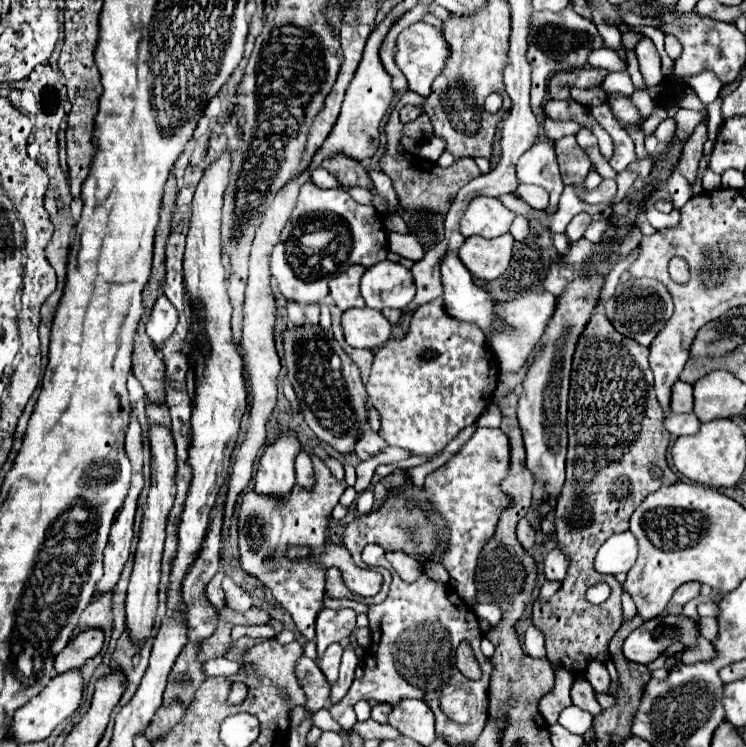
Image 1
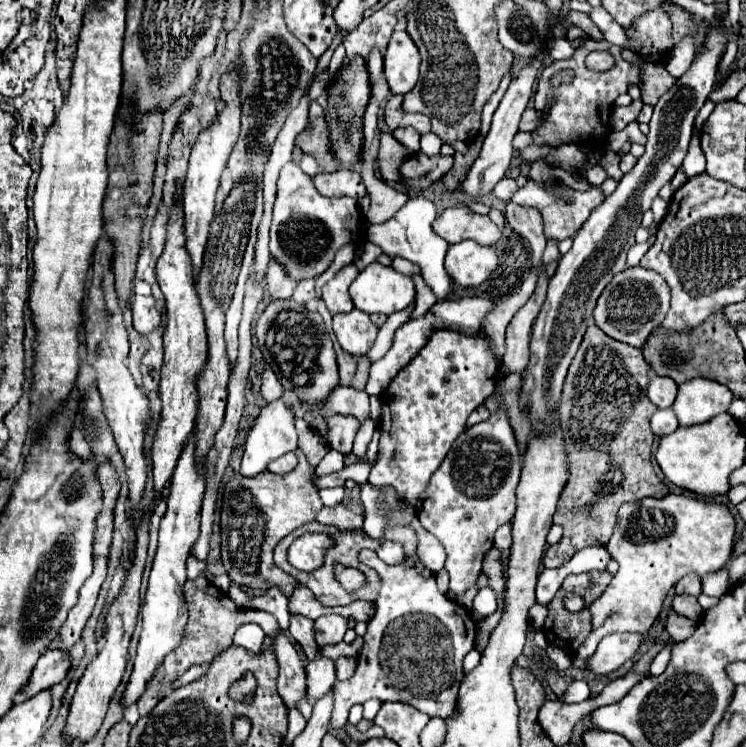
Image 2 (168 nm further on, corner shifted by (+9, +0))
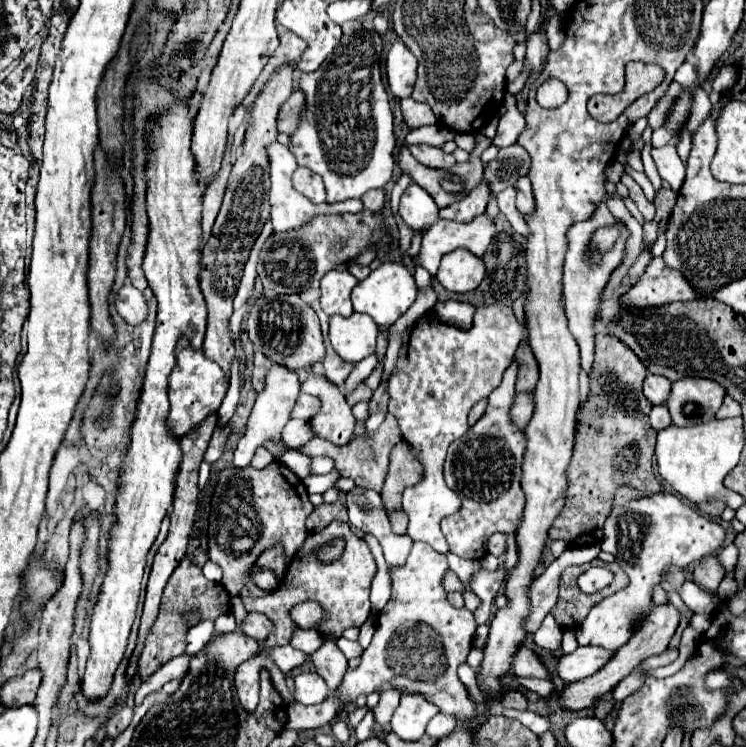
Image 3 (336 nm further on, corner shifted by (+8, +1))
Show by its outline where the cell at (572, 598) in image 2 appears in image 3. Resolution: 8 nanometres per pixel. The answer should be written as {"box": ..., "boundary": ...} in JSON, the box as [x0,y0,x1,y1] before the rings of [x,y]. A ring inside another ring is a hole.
{"box":[578,491,724,649],"boundary":[[[668,491],[636,495],[624,505],[614,505],[606,519],[600,547],[602,551],[616,555],[616,563],[626,571],[630,583],[592,607],[584,623],[578,627],[578,645],[600,645],[606,649],[622,647],[634,635],[636,627],[646,621],[652,607],[652,591],[662,583],[668,567],[686,569],[716,553],[724,545],[724,539],[724,529],[716,521],[702,517]]]}

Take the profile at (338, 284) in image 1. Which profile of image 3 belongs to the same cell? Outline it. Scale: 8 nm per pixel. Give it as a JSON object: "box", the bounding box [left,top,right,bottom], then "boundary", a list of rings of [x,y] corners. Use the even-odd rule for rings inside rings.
{"box":[322,269,358,317],"boundary":[[[334,269],[322,277],[322,309],[328,315],[342,315],[350,317],[354,313],[352,301],[350,301],[350,291],[358,279],[348,271],[348,269]]]}

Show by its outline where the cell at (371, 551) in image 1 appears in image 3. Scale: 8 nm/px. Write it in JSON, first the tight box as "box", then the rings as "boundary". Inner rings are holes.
{"box":[286,541,478,731],"boundary":[[[414,541],[406,563],[400,567],[388,567],[392,597],[378,613],[376,633],[368,649],[364,649],[360,665],[354,671],[348,669],[340,689],[332,691],[326,701],[318,705],[288,705],[286,727],[300,731],[330,725],[358,699],[358,695],[370,695],[374,691],[384,693],[388,689],[420,693],[444,715],[454,715],[460,719],[472,717],[474,705],[462,681],[458,679],[456,669],[466,661],[478,625],[472,617],[472,611],[456,609],[448,603],[446,591],[440,585],[446,569],[448,565],[442,553],[436,553],[422,541]]]}

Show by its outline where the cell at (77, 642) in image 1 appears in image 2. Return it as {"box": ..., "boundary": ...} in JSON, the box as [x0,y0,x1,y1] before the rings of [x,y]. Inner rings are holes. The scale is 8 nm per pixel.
{"box":[21,650,71,698],"boundary":[[[47,650],[37,660],[29,682],[21,688],[21,694],[31,698],[41,690],[47,690],[53,684],[61,682],[69,670],[71,670],[71,660],[67,654],[63,654],[63,650]]]}

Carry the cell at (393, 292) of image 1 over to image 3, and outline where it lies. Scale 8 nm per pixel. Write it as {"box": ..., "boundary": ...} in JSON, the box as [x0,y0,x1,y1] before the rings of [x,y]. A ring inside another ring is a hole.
{"box":[352,261,416,327],"boundary":[[[394,261],[382,263],[378,269],[374,269],[364,281],[360,281],[352,289],[354,311],[370,315],[378,323],[378,327],[390,327],[402,313],[408,311],[414,299],[416,299],[416,281],[412,273],[404,265]]]}

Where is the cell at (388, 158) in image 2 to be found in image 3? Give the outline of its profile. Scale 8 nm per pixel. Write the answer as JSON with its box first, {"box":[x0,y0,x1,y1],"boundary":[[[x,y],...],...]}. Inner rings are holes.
{"box":[398,133,490,209],"boundary":[[[476,133],[474,137],[476,137],[476,145],[474,145],[474,149],[470,151],[470,159],[468,159],[466,163],[456,163],[452,169],[430,169],[430,167],[420,165],[420,163],[410,155],[408,147],[400,147],[400,151],[398,151],[398,165],[400,165],[402,173],[410,175],[410,179],[412,179],[416,185],[420,185],[424,191],[428,191],[428,193],[432,195],[432,199],[436,201],[436,205],[438,205],[440,209],[442,209],[442,207],[448,207],[448,205],[452,205],[452,203],[464,199],[464,195],[468,195],[468,193],[474,189],[474,185],[476,185],[476,183],[482,179],[482,175],[484,175],[484,163],[480,161],[480,155],[482,155],[484,149],[490,147],[490,139],[484,137],[482,133]]]}

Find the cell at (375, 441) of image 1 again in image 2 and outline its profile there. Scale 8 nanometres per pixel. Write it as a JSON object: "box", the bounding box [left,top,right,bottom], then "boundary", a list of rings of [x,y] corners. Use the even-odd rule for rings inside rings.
{"box":[325,414,359,454],"boundary":[[[327,414],[325,422],[327,422],[329,446],[341,454],[349,454],[353,448],[353,438],[359,430],[359,420],[355,420],[355,416]]]}

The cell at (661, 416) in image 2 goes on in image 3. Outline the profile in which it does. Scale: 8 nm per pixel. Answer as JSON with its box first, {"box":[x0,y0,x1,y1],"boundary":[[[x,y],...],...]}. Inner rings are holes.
{"box":[650,405,672,431],"boundary":[[[662,405],[662,407],[652,407],[650,411],[650,425],[660,431],[660,429],[666,429],[668,425],[672,425],[672,419],[670,419],[670,413],[668,413],[668,407]]]}

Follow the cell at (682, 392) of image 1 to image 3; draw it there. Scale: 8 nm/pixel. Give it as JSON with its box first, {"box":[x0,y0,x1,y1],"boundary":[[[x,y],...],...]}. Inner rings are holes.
{"box":[644,375,672,405],"boundary":[[[646,375],[644,379],[644,395],[652,405],[664,405],[672,393],[672,383],[668,377]]]}

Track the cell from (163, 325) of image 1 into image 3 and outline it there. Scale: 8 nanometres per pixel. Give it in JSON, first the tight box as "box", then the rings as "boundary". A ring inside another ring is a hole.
{"box":[116,281,148,325],"boundary":[[[126,281],[120,289],[116,297],[116,309],[128,321],[128,325],[140,325],[148,317],[148,303],[130,281]]]}

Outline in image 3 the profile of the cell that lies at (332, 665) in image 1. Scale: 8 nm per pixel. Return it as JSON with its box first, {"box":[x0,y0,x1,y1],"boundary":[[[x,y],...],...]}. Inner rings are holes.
{"box":[294,673,328,705],"boundary":[[[300,673],[294,677],[294,685],[296,685],[296,699],[302,705],[320,703],[328,697],[328,685],[324,685],[318,673]]]}

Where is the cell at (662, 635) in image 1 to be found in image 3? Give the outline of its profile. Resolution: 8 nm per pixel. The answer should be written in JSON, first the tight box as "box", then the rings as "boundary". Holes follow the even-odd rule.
{"box":[558,645,616,683],"boundary":[[[594,645],[592,647],[578,647],[574,653],[560,657],[558,675],[566,683],[580,681],[580,679],[596,673],[604,665],[604,661],[610,661],[614,655],[616,655],[616,651],[612,651],[612,649],[600,649]]]}

